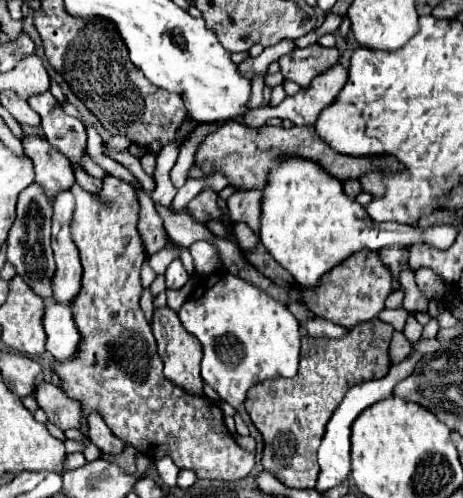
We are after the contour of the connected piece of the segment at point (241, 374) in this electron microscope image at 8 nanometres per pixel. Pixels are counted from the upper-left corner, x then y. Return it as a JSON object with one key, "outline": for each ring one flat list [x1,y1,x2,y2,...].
{"outline":[[224,271,224,275,214,275,210,281,212,283,204,283,202,297,190,297,188,303,182,305,178,315,186,331,192,333,202,345,204,359,201,361,200,373,204,383,208,383,228,405,238,409,252,385,266,379,296,375,300,357,300,323,284,303,276,301,252,283,230,275,228,271]]}

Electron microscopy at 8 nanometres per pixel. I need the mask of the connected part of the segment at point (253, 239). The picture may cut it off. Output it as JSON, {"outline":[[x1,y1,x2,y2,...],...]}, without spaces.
{"outline":[[236,223,234,231,236,231,236,237,244,249,252,249,258,243,258,235,246,223]]}

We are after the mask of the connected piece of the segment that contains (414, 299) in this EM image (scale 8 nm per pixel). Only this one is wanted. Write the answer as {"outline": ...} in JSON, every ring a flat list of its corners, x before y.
{"outline":[[402,269,400,285,402,285,402,291,404,291,402,307,408,313,418,313,418,311,426,311,428,309,428,301,430,299,418,289,418,285,414,281,414,273,410,273,410,269]]}

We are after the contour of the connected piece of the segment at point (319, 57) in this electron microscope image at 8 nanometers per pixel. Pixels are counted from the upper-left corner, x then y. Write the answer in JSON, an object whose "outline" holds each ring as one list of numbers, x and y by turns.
{"outline":[[318,43,308,45,304,49,294,49,292,53,286,53,280,57,280,71,284,79,298,83,300,87,308,87,310,81,330,69,330,65,338,63,338,49,326,49]]}

